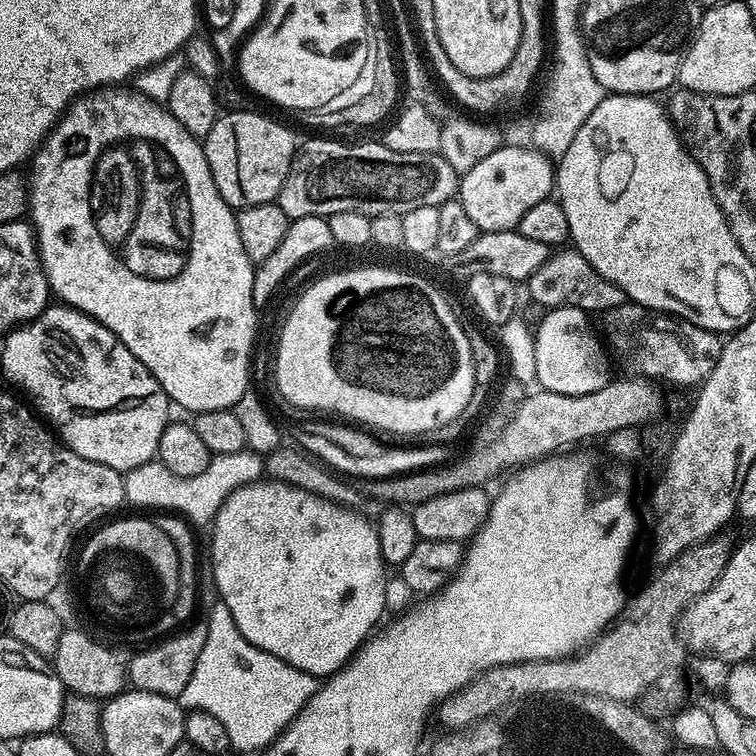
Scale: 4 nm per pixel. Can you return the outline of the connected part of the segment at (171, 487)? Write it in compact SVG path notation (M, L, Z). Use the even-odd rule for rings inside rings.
M251 450L222 454L213 456L210 466L206 466L202 474L194 474L194 478L178 478L178 474L170 474L170 470L166 470L159 459L151 460L148 464L123 473L124 499L136 508L160 508L156 510L179 514L193 525L208 526L215 520L222 502L230 498L235 488L255 484L265 475L264 461L265 457L261 453Z

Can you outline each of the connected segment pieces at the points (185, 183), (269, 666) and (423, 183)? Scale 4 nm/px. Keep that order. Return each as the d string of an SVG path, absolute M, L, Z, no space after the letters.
M109 86L109 87L106 87L106 88L102 88L102 89L99 89L99 90L97 90L97 91L95 91L95 92L89 92L89 93L87 93L87 94L85 94L85 95L83 95L83 96L81 96L81 97L80 97L80 99L78 99L78 100L74 100L74 101L72 101L72 103L71 103L71 104L69 104L69 105L68 105L68 110L67 110L67 112L65 112L65 113L64 113L64 115L63 115L63 116L61 116L61 117L60 117L60 121L59 121L59 122L58 122L58 123L56 123L56 126L55 126L55 128L53 128L53 129L52 129L52 131L51 131L51 132L49 132L49 133L48 133L48 136L47 136L47 137L46 137L46 139L45 139L45 140L44 140L44 142L43 142L43 144L41 144L41 145L40 145L40 147L39 147L39 148L37 148L37 149L36 149L36 151L35 151L35 153L34 153L34 161L35 161L35 160L36 160L36 180L35 180L35 176L34 176L34 183L33 183L33 184L32 184L32 185L31 185L31 188L30 188L30 220L31 220L31 223L32 223L32 224L33 224L33 225L34 225L34 231L35 231L35 233L36 233L36 242L37 242L37 245L38 245L38 247L39 247L39 250L40 250L40 263L41 263L41 264L43 264L43 266L44 266L44 273L45 273L45 274L46 274L46 278L47 278L47 279L48 279L48 286L49 286L49 289L50 289L50 292L51 292L51 295L52 295L52 296L53 296L53 297L55 297L55 299L56 299L56 296L57 296L57 298L58 298L58 299L60 299L60 300L57 300L57 301L60 301L60 302L63 302L63 303L64 303L64 304L65 304L65 305L67 305L67 307L70 307L70 308L76 308L76 309L77 309L77 310L78 310L78 311L79 311L79 312L84 312L84 313L85 313L85 314L87 314L87 315L88 315L88 316L93 316L93 317L94 317L94 319L95 319L95 320L96 320L96 321L97 321L97 322L98 322L98 323L100 323L100 324L101 324L101 325L102 325L102 326L106 326L106 327L107 327L107 328L109 328L109 330L111 330L111 332L113 332L113 334L114 334L114 335L115 335L115 336L117 336L117 337L118 337L118 338L119 338L119 340L121 340L121 341L122 341L122 342L123 342L123 344L124 344L124 345L125 345L125 346L126 346L126 350L130 350L130 354L134 354L134 358L138 358L138 362L142 362L142 366L146 366L146 370L150 370L150 374L151 374L151 375L152 375L152 376L153 376L153 378L154 378L154 379L156 379L156 381L158 381L158 382L159 382L159 384L160 384L160 385L161 385L161 386L162 386L162 390L163 390L163 391L164 391L164 392L165 392L165 394L166 394L166 395L168 395L168 398L169 398L169 401L171 401L171 403L172 403L172 404L173 404L173 405L175 405L175 407L176 407L176 404L177 404L177 406L178 406L178 407L180 407L180 408L185 408L185 410L186 410L186 411L188 411L188 414L195 414L195 413L197 413L197 412L205 412L205 411L206 411L206 410L222 410L222 409L223 409L223 408L230 408L230 409L235 409L235 407L236 407L236 403L237 403L237 402L238 402L238 398L242 398L242 394L243 394L243 393L244 393L244 392L247 392L247 391L249 391L249 388L250 388L250 365L251 365L251 363L252 363L252 357L253 357L253 349L254 349L254 345L255 345L255 344L256 344L256 343L257 343L257 340L258 340L258 337L256 337L256 312L258 312L258 306L257 306L257 304L256 304L256 303L255 303L255 302L254 302L254 298L253 298L253 297L252 297L252 287L253 287L253 286L254 286L254 278L255 278L255 277L256 277L256 273L255 273L255 271L254 271L254 265L253 265L253 263L252 263L252 259L250 259L250 258L249 258L249 257L248 257L248 255L247 255L247 254L246 254L246 250L242 250L242 238L238 238L238 226L237 226L237 225L236 225L236 212L235 212L235 211L234 211L234 210L233 210L233 208L232 208L232 207L231 207L231 206L229 206L229 205L228 205L228 204L227 204L227 202L225 202L225 200L224 200L224 199L223 199L223 198L222 198L222 194L221 194L221 193L220 193L220 191L219 191L219 190L218 190L218 186L214 186L214 178L213 178L213 177L212 177L212 175L211 175L211 174L210 174L210 166L209 166L209 165L208 165L208 163L207 163L207 162L206 162L206 154L205 154L205 153L204 153L204 145L203 145L203 143L201 143L201 141L200 141L200 140L199 140L199 139L197 139L197 137L195 137L195 136L192 136L192 135L190 135L190 133L188 133L188 132L187 132L187 130L185 130L185 129L184 129L184 128L183 128L183 127L182 127L182 126L181 126L181 125L180 125L180 123L179 123L179 122L178 122L178 118L174 118L174 114L170 114L170 113L169 113L169 112L168 112L168 109L167 109L167 107L165 107L165 105L164 105L164 104L163 104L163 103L155 103L155 102L153 102L153 100L151 100L151 99L149 99L149 98L148 98L148 97L146 97L146 96L142 96L142 95L140 95L140 93L138 93L138 92L137 92L137 91L135 91L135 90L129 90L129 92L123 92L123 91L124 91L124 90L125 90L125 89L124 89L124 88L123 88L123 87L120 87L120 86Z
M218 602L213 608L207 609L206 616L206 642L202 645L202 654L198 654L194 674L190 674L190 682L186 682L186 690L182 690L178 697L179 703L193 712L214 714L214 718L218 718L218 722L225 727L235 751L263 753L311 702L318 689L317 677L282 662L282 658L274 658L274 654L242 638L234 622L234 614L230 614L226 605Z
M308 140L299 145L286 174L278 203L289 221L307 216L330 217L343 212L357 212L369 218L390 214L403 216L418 206L439 206L453 199L458 192L458 173L442 158L439 152L430 154L398 154L383 142L376 144L343 144L340 140Z

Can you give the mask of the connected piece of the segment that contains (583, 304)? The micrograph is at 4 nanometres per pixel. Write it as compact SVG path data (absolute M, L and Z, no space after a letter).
M568 250L553 251L548 260L542 262L542 266L538 266L538 270L534 270L534 274L526 282L533 302L541 304L541 309L581 308L589 314L602 314L625 303L624 291L614 282L602 278L602 274L598 274L598 270L594 270L594 266L586 262L582 253L575 250L564 251Z

